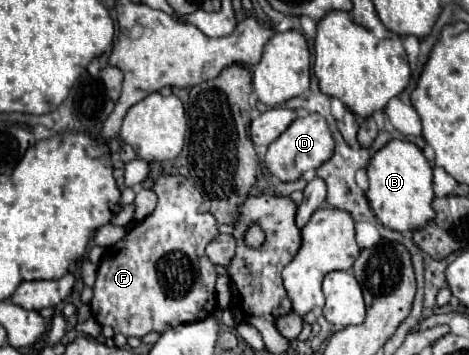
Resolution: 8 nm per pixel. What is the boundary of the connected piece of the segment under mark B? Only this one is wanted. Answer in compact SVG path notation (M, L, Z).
M392 139L382 149L378 149L368 163L368 179L370 187L366 191L366 197L374 215L384 227L394 231L412 231L424 227L430 219L434 219L430 205L434 199L432 167L414 143Z

